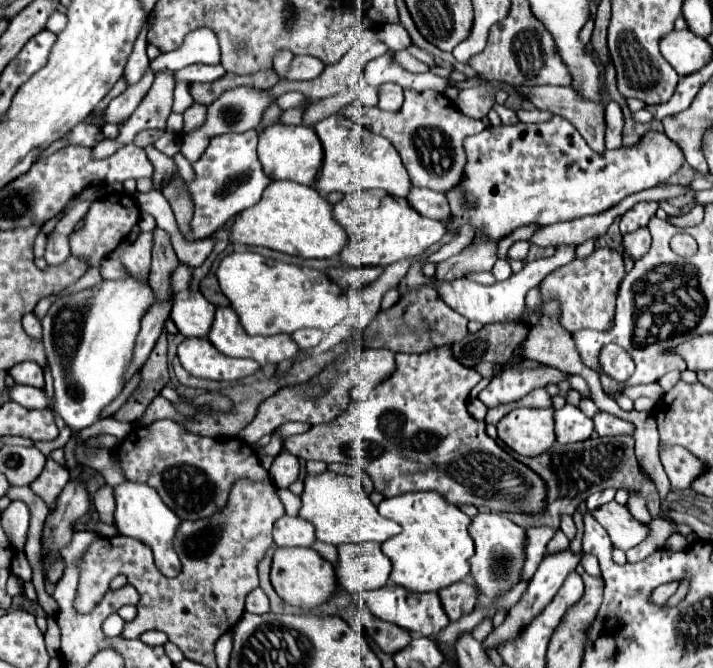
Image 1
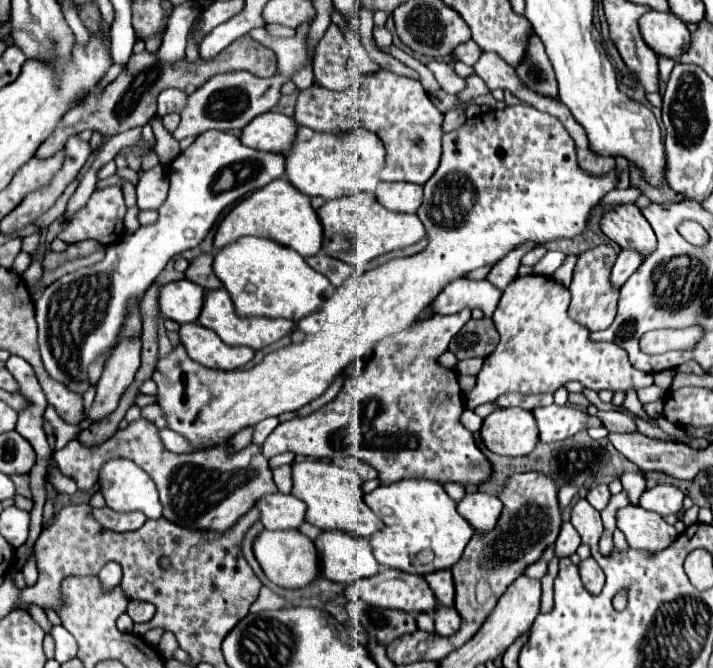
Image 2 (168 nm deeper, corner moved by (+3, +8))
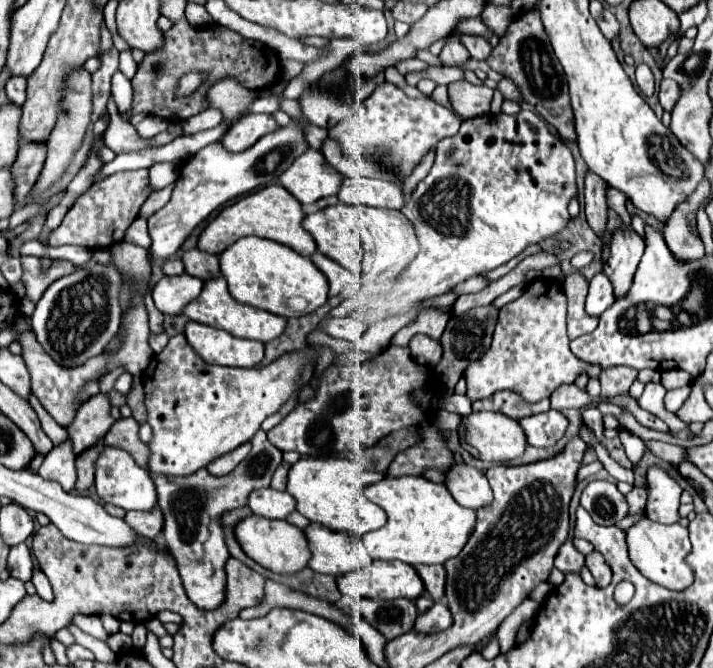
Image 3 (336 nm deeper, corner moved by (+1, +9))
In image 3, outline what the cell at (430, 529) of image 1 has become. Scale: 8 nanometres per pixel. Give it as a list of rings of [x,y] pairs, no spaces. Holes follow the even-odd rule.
[[[383,477],[379,483],[369,485],[365,495],[387,513],[387,523],[381,529],[361,537],[373,559],[397,559],[413,567],[445,563],[459,555],[475,529],[475,511],[461,507],[445,485],[431,483],[425,477]]]

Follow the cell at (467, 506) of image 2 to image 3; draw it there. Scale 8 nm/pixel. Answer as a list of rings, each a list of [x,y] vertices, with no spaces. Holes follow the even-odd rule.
[[[457,463],[457,467],[451,469],[451,473],[447,473],[445,487],[449,489],[449,493],[459,505],[469,509],[481,509],[491,505],[493,501],[493,493],[485,473],[469,465]]]

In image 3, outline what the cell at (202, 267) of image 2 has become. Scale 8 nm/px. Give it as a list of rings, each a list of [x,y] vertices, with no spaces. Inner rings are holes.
[[[191,249],[183,253],[183,263],[185,263],[185,273],[199,277],[201,281],[219,277],[219,257],[217,255],[205,253],[201,249]]]

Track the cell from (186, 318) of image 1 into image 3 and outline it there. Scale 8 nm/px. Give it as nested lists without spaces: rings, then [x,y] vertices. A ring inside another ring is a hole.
[[[187,273],[175,277],[163,277],[151,291],[155,307],[165,315],[181,315],[183,309],[199,297],[203,281]]]

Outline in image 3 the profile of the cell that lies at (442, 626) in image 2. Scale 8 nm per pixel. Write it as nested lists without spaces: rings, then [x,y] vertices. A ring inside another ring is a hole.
[[[435,603],[429,611],[421,613],[415,621],[415,629],[421,633],[437,633],[443,629],[449,629],[453,625],[453,615],[447,605]]]

